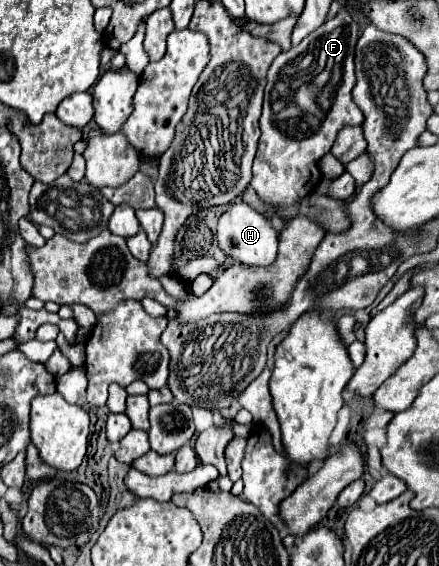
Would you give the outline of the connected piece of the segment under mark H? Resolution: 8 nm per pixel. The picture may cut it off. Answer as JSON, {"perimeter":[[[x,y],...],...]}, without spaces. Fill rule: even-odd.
{"perimeter":[[[242,199],[232,203],[228,211],[222,213],[218,221],[218,245],[220,249],[232,257],[236,263],[246,263],[246,265],[270,265],[276,259],[278,251],[278,231],[274,231],[274,225],[270,223],[270,217],[264,213],[258,213],[252,209],[248,203]]]}

